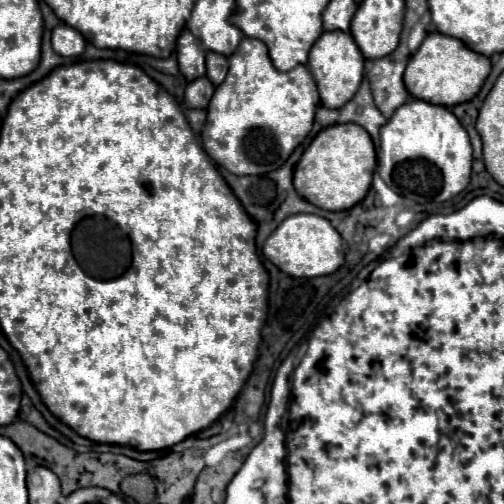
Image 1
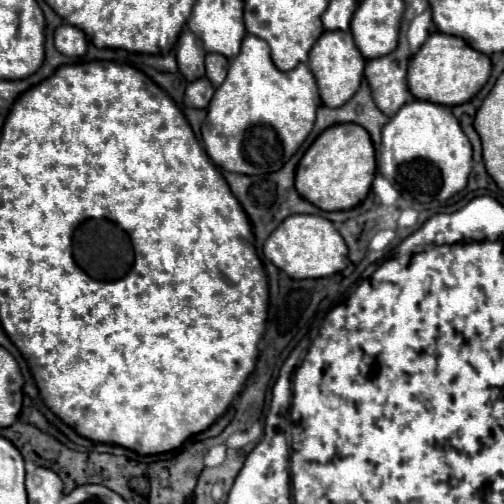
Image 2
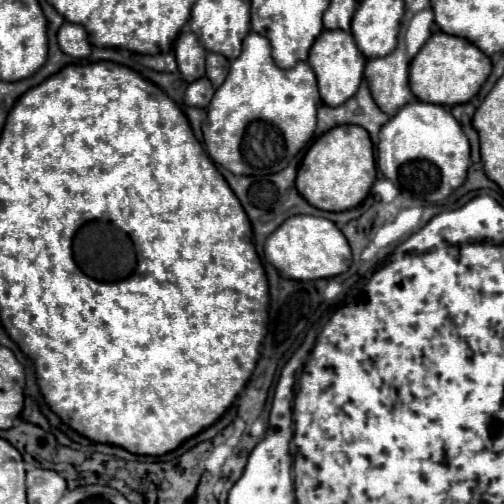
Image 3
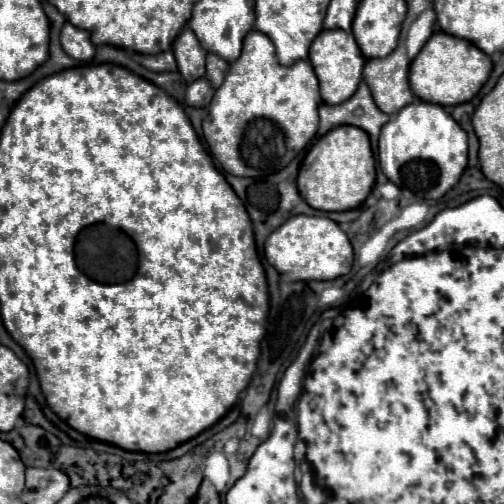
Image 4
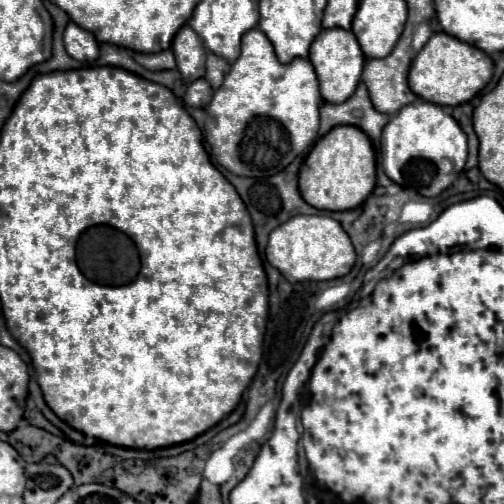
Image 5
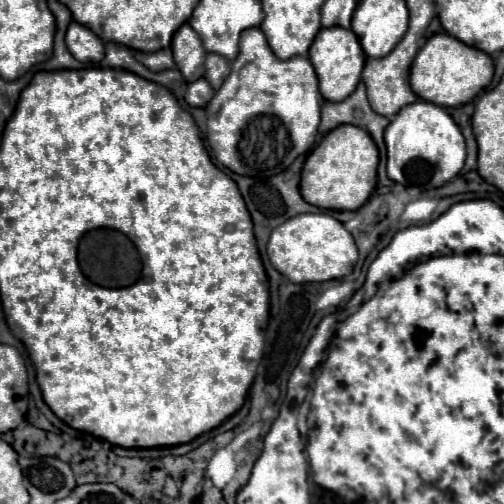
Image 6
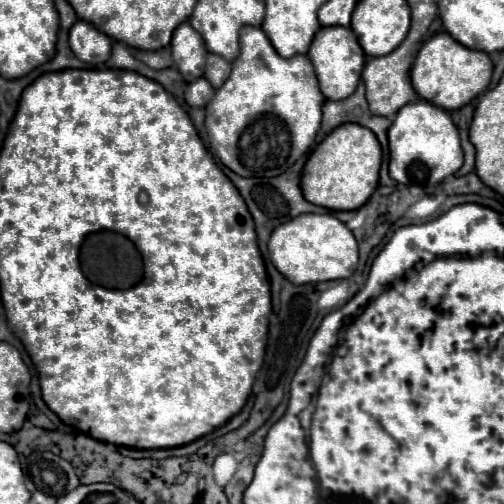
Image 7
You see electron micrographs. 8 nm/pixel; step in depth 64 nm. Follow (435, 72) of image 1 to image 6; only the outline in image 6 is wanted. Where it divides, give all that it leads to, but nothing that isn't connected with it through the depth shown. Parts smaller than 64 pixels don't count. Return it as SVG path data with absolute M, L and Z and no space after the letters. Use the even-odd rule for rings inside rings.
M442 32L428 38L428 42L418 50L410 68L410 86L426 102L456 108L474 100L492 80L494 74L492 58L478 48L472 48L454 36Z

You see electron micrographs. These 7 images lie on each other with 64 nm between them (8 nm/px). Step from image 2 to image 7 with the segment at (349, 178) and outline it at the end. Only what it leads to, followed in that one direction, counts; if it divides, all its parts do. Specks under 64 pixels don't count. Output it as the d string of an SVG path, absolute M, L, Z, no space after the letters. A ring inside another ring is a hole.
M342 124L334 128L310 154L302 172L302 194L308 202L328 210L356 210L378 186L378 170L382 164L382 148L360 124Z

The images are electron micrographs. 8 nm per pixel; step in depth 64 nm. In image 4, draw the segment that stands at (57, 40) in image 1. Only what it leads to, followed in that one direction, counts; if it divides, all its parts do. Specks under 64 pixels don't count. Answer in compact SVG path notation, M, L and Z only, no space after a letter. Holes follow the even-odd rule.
M66 22L62 28L60 44L62 44L64 52L76 60L92 60L92 56L94 56L94 44L90 42L88 32L72 26L70 22Z

